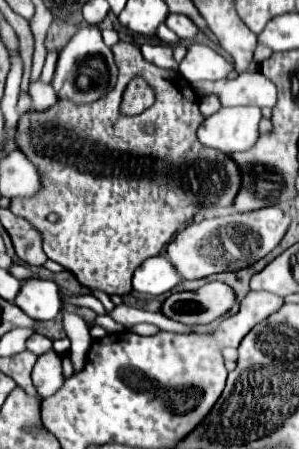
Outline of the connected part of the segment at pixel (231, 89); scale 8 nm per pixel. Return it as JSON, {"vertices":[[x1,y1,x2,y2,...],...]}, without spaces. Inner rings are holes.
{"vertices":[[243,72,235,80,217,80,217,82,199,82,197,90,203,94,217,94,221,98,221,106,259,106,273,108,277,104,277,88,271,80,267,84,255,86,255,74]]}

